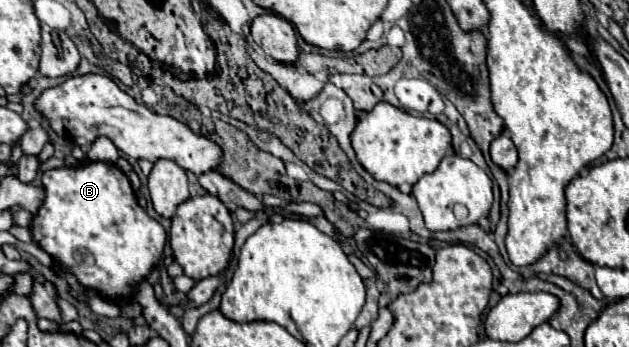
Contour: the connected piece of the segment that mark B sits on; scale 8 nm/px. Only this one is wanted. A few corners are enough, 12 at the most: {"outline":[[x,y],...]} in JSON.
{"outline":[[110,162],[44,172],[34,242],[130,298],[166,230]]}

